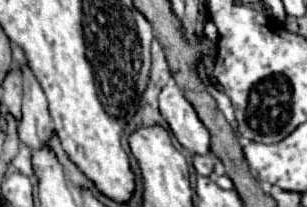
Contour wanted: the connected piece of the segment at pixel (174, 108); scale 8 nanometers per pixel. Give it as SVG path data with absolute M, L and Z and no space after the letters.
M175 83L163 87L159 95L159 109L171 133L185 149L197 155L209 153L209 131L201 123L195 107L185 99L183 91Z

